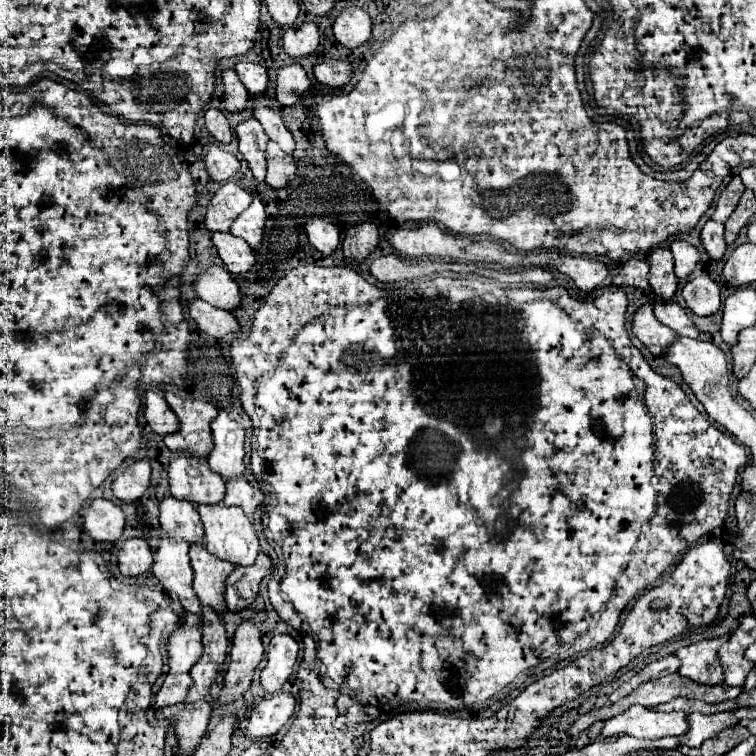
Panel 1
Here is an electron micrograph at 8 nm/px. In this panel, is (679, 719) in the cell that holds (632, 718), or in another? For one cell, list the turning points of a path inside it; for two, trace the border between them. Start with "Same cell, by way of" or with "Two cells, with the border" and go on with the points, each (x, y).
Same cell, by way of (655, 728)

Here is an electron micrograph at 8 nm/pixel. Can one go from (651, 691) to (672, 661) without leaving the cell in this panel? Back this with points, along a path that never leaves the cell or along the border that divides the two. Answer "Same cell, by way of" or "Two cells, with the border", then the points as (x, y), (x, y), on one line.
Two cells, with the border (620, 700), (646, 682), (677, 673)

